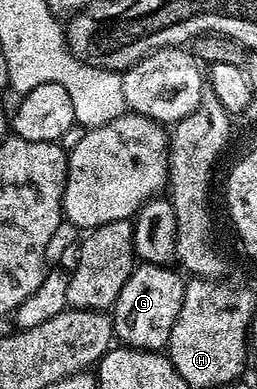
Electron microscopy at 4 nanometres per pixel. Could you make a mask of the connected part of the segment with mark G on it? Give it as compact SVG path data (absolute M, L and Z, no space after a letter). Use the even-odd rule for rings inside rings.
M144 263L133 268L113 305L113 332L126 347L157 352L170 345L185 287L184 277L179 277L175 270L171 266Z

